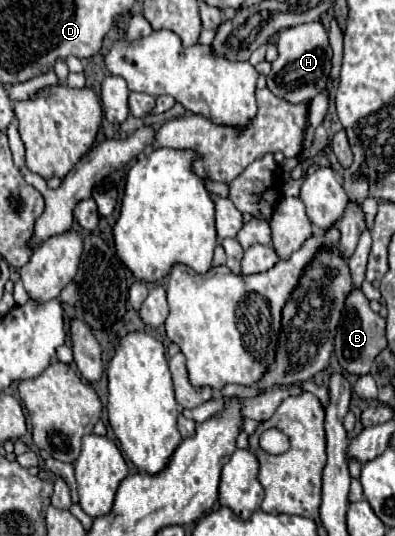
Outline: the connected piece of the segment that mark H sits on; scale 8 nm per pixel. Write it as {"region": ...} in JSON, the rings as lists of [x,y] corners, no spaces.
{"region":[[[307,22],[299,26],[291,26],[279,32],[277,38],[279,56],[273,60],[273,70],[267,76],[267,88],[287,102],[307,104],[311,102],[323,88],[331,68],[331,46],[327,40],[327,30],[321,22]]]}

